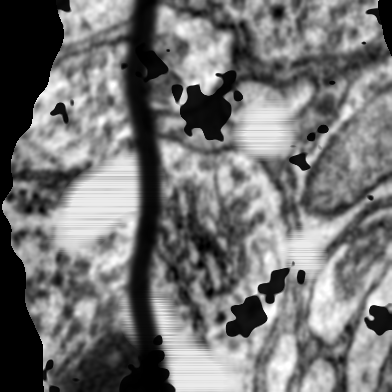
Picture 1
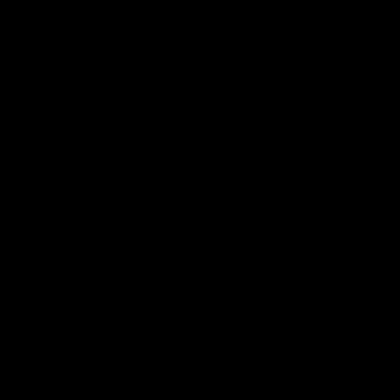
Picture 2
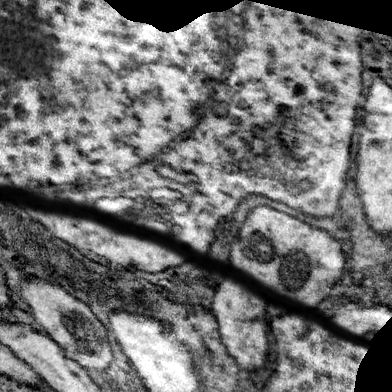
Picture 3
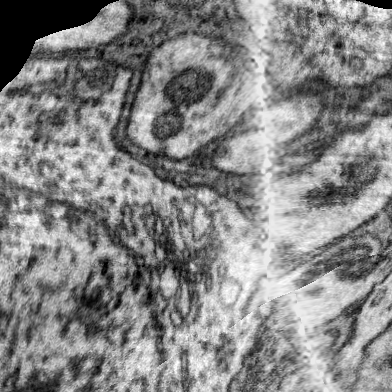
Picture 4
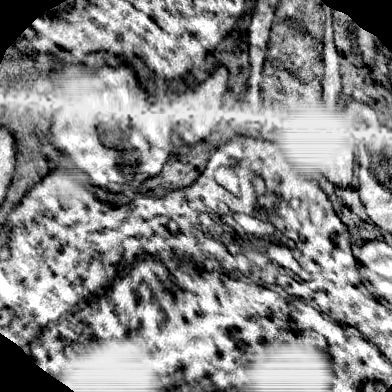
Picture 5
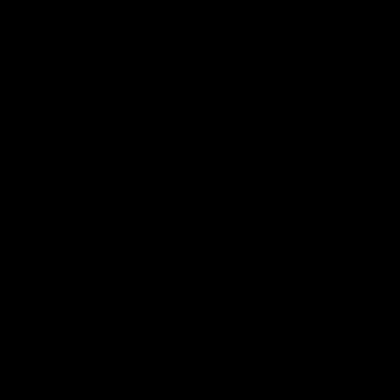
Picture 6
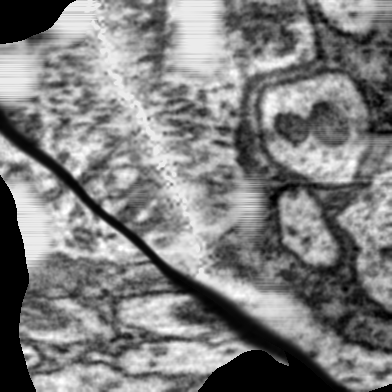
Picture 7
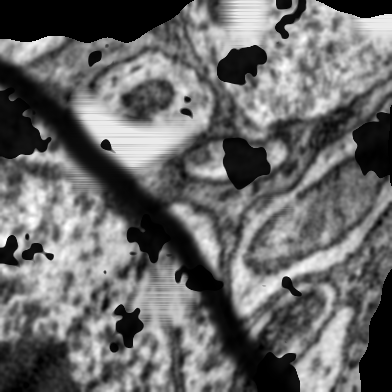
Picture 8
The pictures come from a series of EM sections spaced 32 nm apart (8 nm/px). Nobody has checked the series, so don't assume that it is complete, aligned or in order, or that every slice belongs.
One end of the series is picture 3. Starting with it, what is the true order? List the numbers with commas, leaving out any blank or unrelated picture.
3, 7, 4, 8, 1, 5

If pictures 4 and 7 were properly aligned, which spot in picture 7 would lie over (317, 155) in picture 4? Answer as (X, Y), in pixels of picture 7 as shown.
(285, 281)

